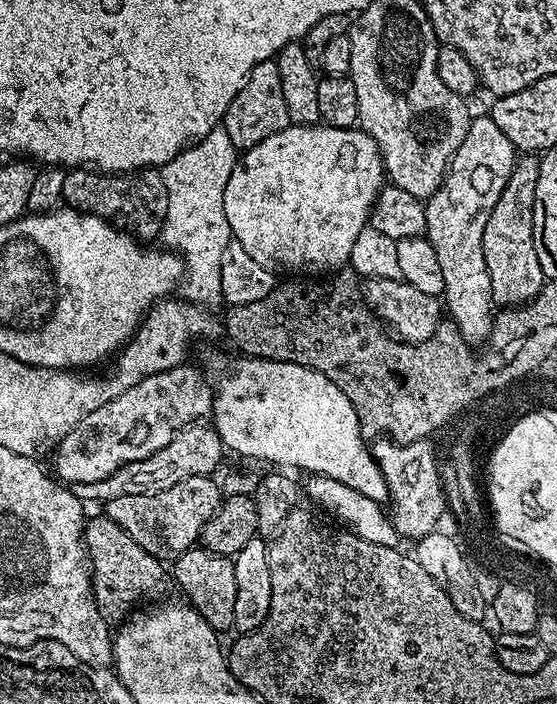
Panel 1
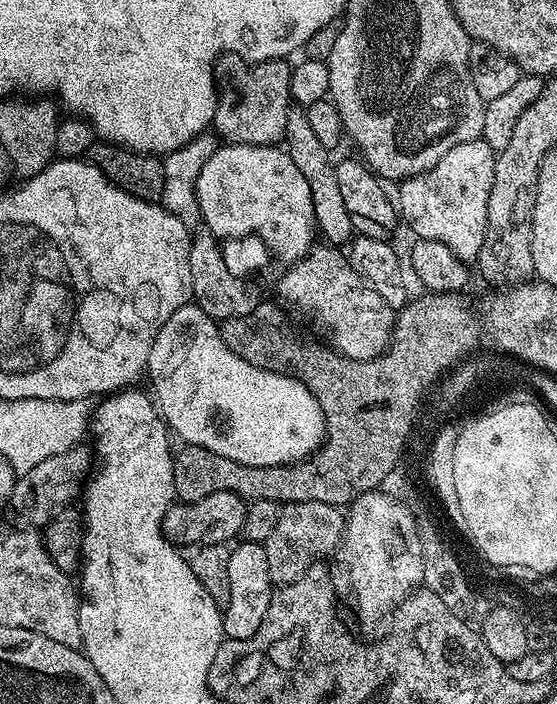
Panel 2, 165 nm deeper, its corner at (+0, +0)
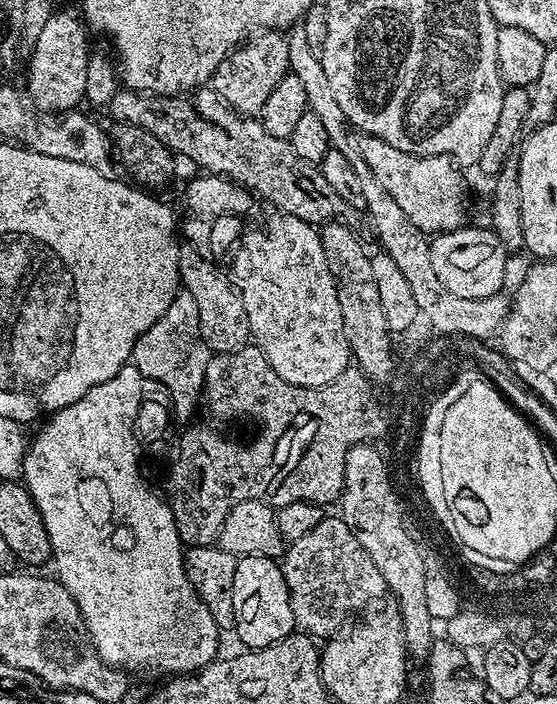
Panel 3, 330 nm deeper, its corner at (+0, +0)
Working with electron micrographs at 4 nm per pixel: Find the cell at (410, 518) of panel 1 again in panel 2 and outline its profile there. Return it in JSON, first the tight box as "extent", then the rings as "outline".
{"extent":[342,490,424,637],"outline":[[[384,490],[362,494],[347,509],[342,552],[348,555],[348,580],[356,595],[352,604],[365,637],[375,637],[375,632],[389,623],[402,601],[424,583],[422,544],[416,521],[409,505],[407,508],[399,504]]]}

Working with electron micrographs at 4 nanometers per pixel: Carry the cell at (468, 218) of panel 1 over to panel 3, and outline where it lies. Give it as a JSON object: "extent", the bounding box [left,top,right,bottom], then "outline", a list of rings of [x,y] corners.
{"extent":[358,135,468,234],"outline":[[[361,135],[358,143],[366,166],[382,182],[390,198],[398,202],[403,213],[425,234],[453,232],[465,227],[468,216],[468,188],[464,176],[451,156],[415,156],[382,142],[382,138]]]}

